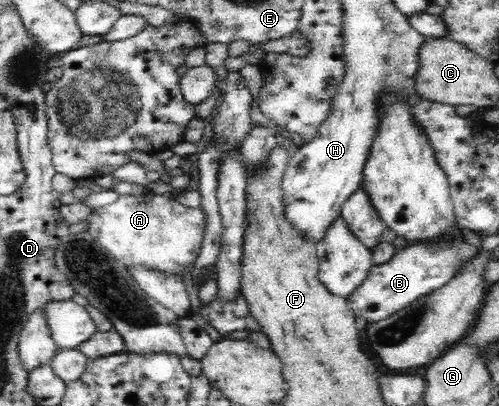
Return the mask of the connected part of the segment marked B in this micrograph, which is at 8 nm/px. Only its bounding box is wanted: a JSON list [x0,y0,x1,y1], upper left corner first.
[347,235,480,323]

